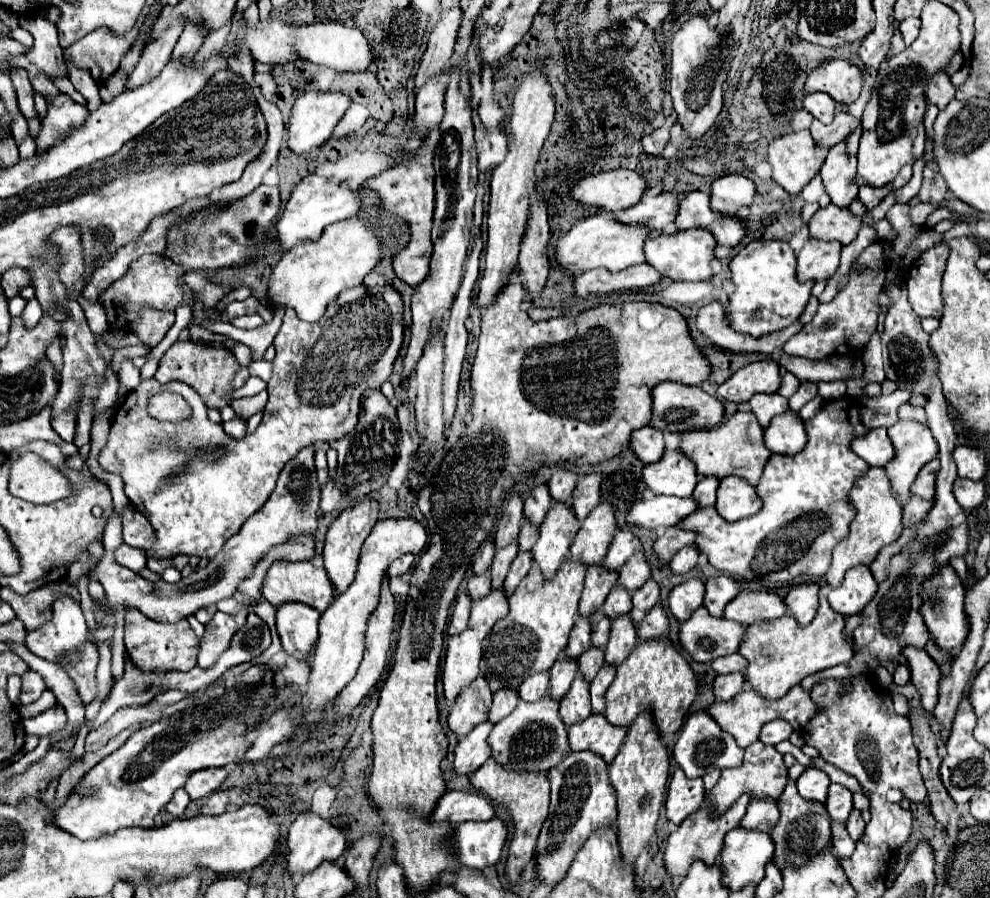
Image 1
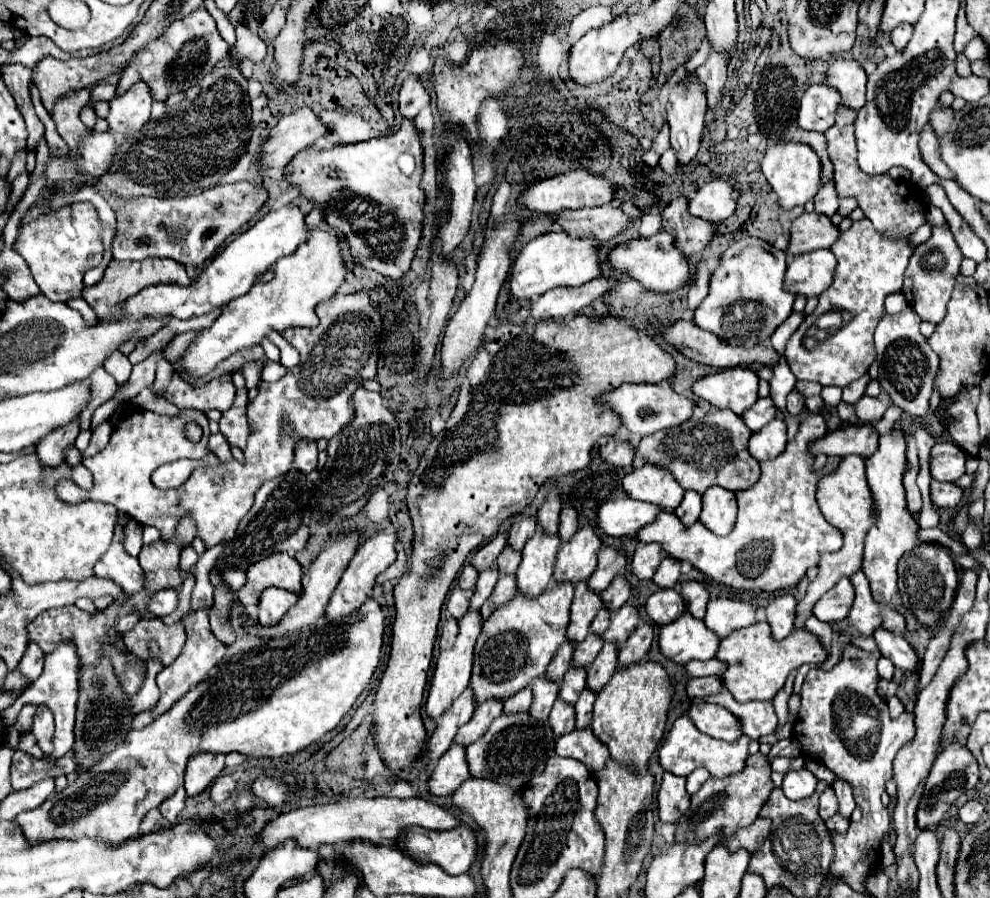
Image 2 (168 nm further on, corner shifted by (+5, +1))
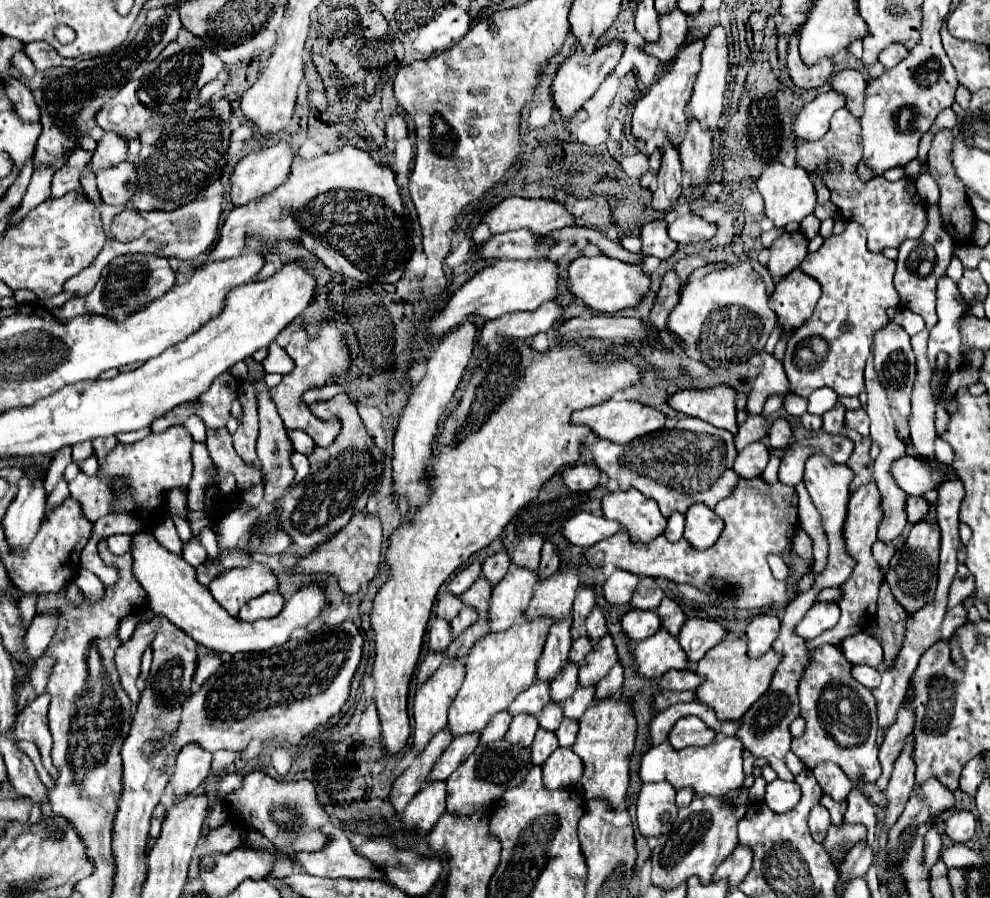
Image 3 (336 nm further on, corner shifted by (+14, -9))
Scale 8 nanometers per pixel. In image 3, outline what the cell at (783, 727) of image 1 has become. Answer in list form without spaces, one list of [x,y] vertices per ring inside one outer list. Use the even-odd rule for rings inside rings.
[[[691,701],[691,703],[677,703],[677,705],[671,705],[667,707],[665,711],[659,711],[651,723],[649,723],[649,731],[651,731],[651,741],[653,745],[659,745],[667,739],[673,723],[677,719],[681,719],[683,715],[695,715],[699,719],[703,719],[715,733],[723,733],[723,735],[735,735],[737,733],[737,723],[721,723],[717,721],[713,709],[697,703],[697,701]]]

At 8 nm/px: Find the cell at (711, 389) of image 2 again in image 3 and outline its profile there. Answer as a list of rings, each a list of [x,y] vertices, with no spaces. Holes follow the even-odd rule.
[[[721,385],[713,389],[683,389],[671,395],[667,403],[679,413],[703,419],[717,429],[737,435],[735,391],[731,387]]]

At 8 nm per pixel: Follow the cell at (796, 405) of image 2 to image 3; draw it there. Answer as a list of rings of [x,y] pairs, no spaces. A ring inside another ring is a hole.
[[[777,419],[769,429],[769,447],[771,449],[785,449],[791,439],[791,429],[785,419]]]

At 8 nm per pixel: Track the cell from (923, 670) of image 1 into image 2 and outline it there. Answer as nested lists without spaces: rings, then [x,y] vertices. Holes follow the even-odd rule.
[[[876,629],[874,639],[880,647],[880,653],[884,657],[888,657],[896,667],[900,667],[904,671],[912,671],[912,673],[920,671],[920,659],[914,653],[912,645],[904,637],[886,633],[886,629]]]

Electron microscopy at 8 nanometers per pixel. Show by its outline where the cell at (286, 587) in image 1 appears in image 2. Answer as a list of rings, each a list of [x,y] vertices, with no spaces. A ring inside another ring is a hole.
[[[274,553],[274,557],[266,557],[266,561],[258,561],[258,565],[250,565],[246,571],[246,585],[236,593],[238,601],[244,607],[256,607],[260,601],[260,593],[268,587],[288,589],[292,593],[302,595],[302,567],[288,553]]]

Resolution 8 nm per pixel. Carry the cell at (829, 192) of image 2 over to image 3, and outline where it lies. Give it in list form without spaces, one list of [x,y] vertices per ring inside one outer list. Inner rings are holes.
[[[809,215],[809,217],[801,223],[801,229],[799,229],[799,231],[805,235],[807,241],[811,241],[811,239],[819,233],[819,219],[813,217],[813,215]]]

